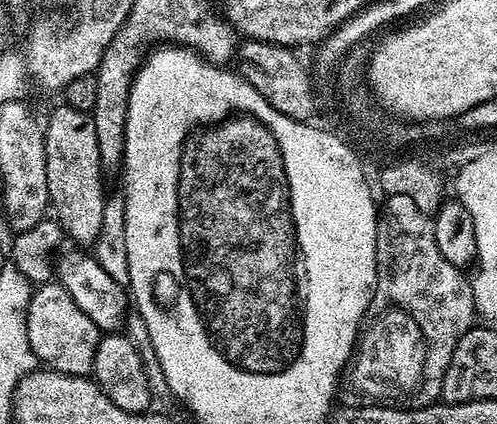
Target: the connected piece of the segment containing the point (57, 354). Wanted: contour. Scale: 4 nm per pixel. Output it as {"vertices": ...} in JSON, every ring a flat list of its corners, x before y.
{"vertices":[[58,282,33,289,33,296,27,308,27,334,37,359,53,371,84,377,93,373,100,331,91,318,76,306,72,294]]}

